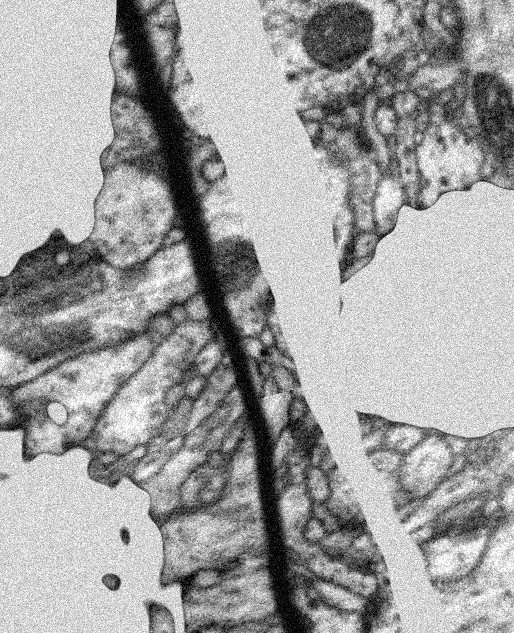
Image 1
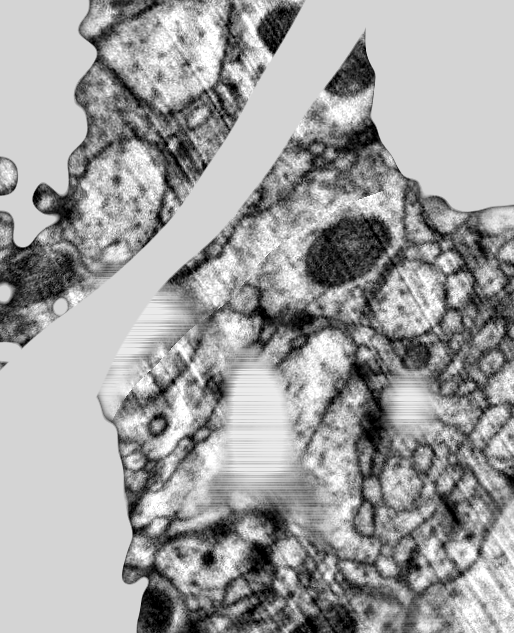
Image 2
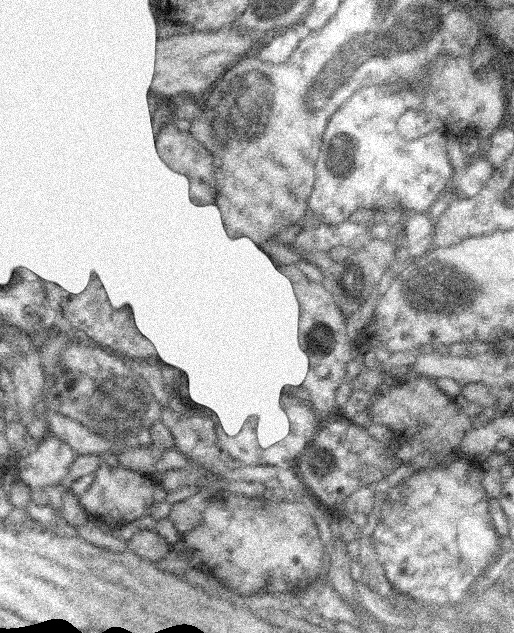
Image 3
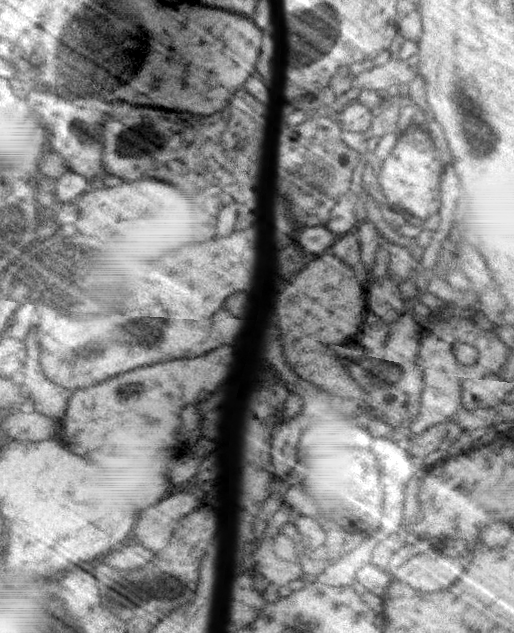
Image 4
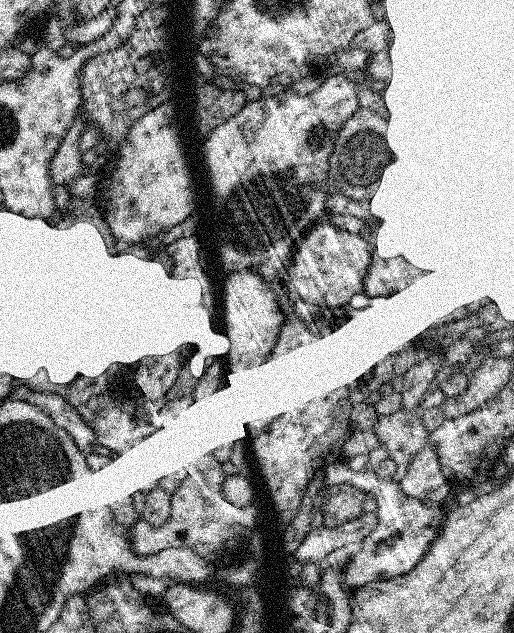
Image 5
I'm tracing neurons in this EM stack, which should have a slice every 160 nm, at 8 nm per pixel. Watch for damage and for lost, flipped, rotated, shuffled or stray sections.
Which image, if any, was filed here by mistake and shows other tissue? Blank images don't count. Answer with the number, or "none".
none

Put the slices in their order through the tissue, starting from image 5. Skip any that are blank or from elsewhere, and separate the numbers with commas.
5, 2, 1, 4, 3

